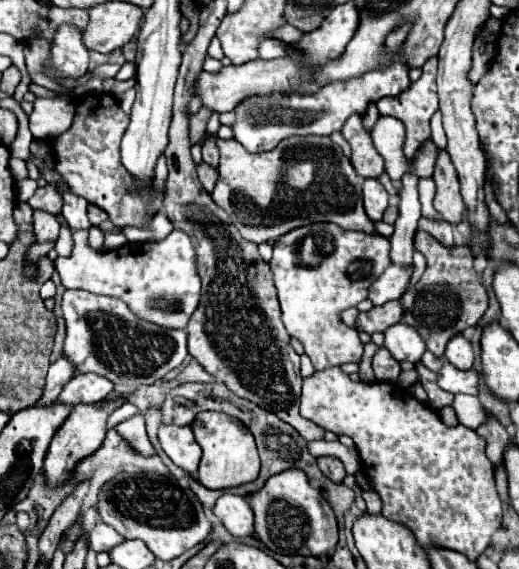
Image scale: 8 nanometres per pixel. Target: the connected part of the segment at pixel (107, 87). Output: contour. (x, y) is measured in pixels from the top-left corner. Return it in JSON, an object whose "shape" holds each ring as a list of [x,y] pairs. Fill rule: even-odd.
{"shape":[[[109,78],[109,80],[105,80],[103,82],[103,90],[109,94],[109,96],[119,96],[119,94],[123,94],[127,88],[133,88],[135,86],[135,80],[131,78],[131,80],[125,80],[125,82],[119,82],[119,80],[115,80],[115,78]]]}

